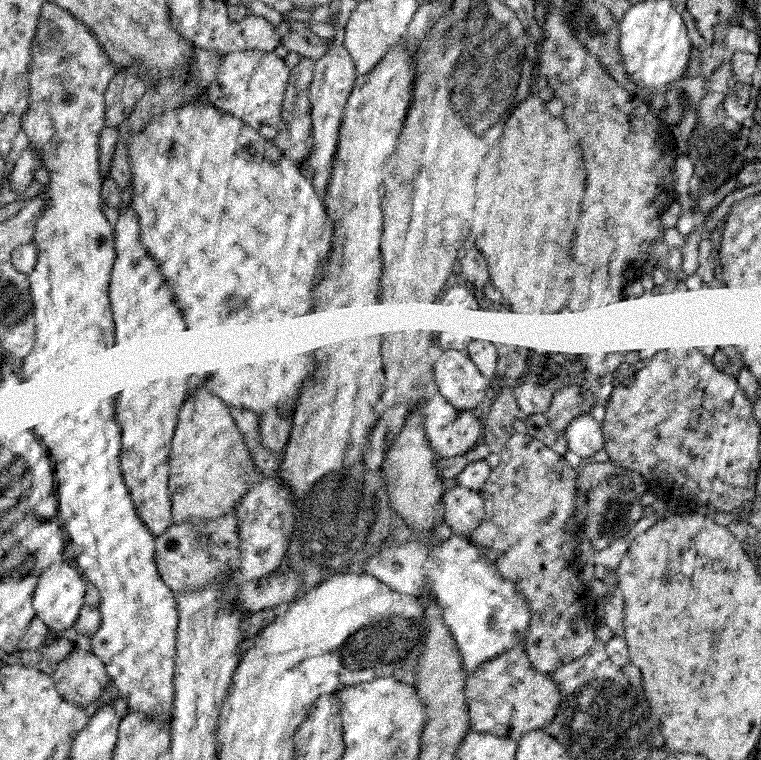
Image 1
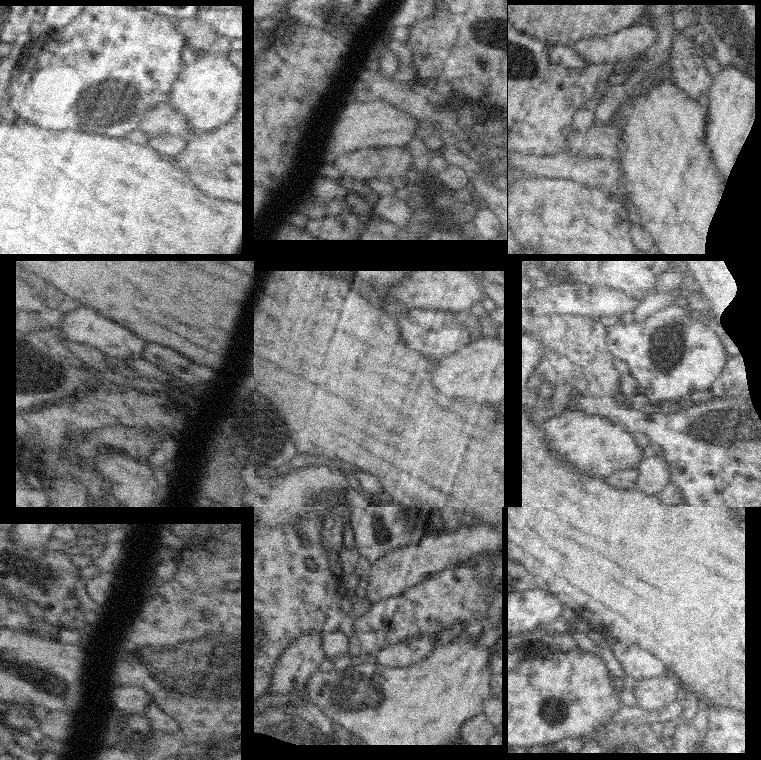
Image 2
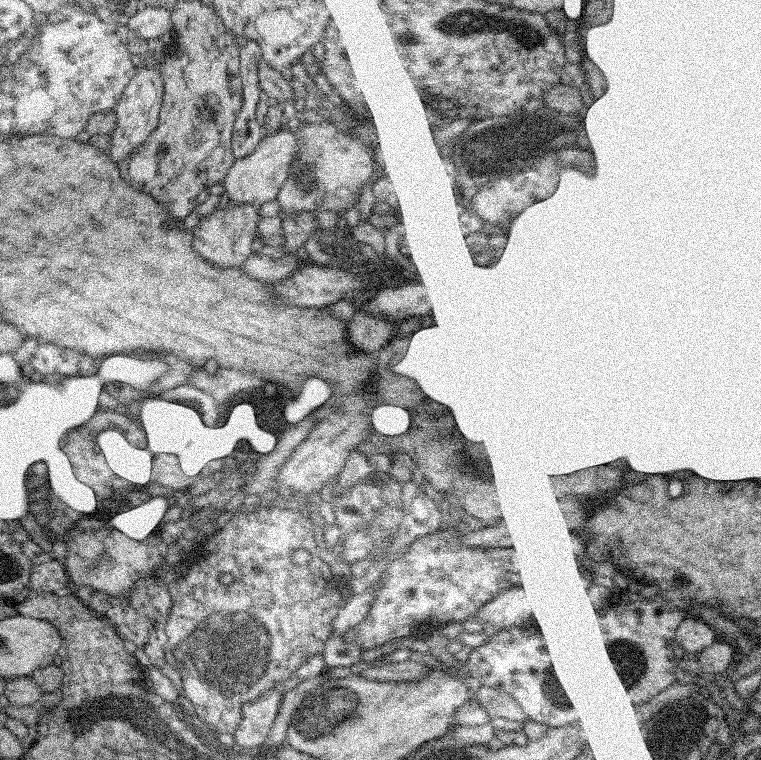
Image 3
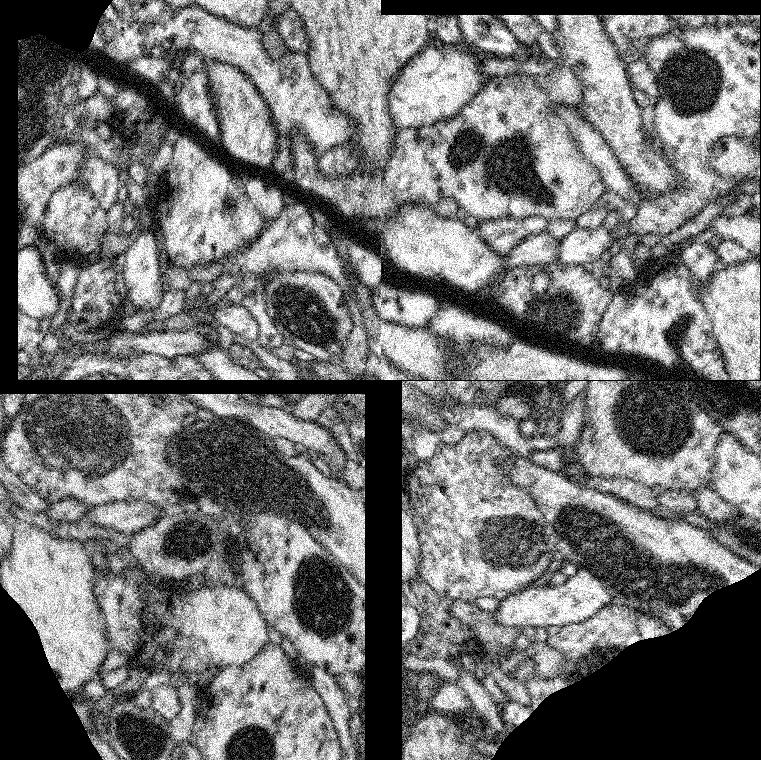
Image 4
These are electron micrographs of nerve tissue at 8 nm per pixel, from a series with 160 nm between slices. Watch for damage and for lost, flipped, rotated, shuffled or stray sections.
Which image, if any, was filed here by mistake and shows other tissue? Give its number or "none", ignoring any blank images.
1

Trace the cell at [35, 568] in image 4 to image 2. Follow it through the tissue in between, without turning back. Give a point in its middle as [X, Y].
[403, 713]

